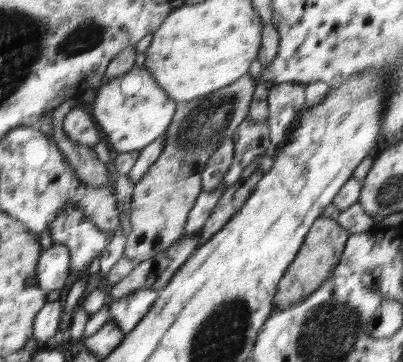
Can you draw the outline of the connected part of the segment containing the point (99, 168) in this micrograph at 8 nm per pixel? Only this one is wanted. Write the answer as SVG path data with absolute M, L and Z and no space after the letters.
M68 99L52 110L54 119L54 130L52 137L58 143L58 147L66 157L67 163L76 171L79 179L90 186L104 186L108 184L109 171L106 163L97 158L94 150L87 146L73 143L64 132L64 117L76 107L77 99Z

